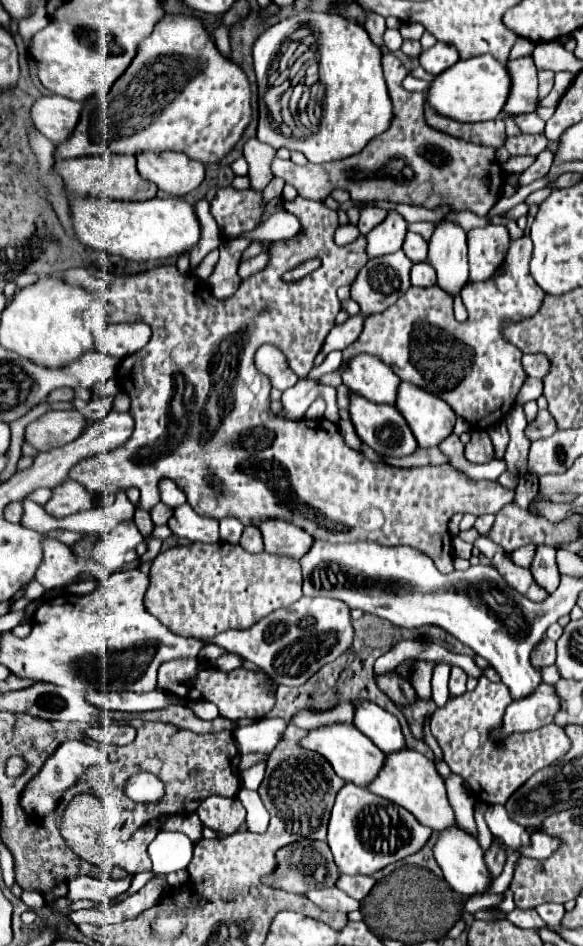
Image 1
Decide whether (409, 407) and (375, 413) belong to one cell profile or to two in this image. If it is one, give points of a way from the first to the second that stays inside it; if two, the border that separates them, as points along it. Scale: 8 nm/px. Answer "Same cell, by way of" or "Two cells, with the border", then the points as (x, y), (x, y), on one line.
Two cells, with the border (395, 405), (412, 430), (413, 436), (417, 439), (418, 448)

